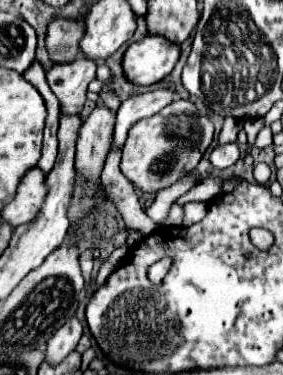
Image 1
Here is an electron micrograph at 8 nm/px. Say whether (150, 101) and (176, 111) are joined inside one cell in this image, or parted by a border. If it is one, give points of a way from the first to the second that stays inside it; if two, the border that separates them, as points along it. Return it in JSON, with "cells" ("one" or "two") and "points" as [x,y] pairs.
{"cells":"two","points":[[122,149],[129,130],[139,120],[154,116],[165,106],[178,99]]}

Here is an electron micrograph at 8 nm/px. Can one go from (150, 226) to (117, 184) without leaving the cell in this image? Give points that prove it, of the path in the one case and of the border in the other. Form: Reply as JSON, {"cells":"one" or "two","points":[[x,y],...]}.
{"cells":"one","points":[[131,204]]}

